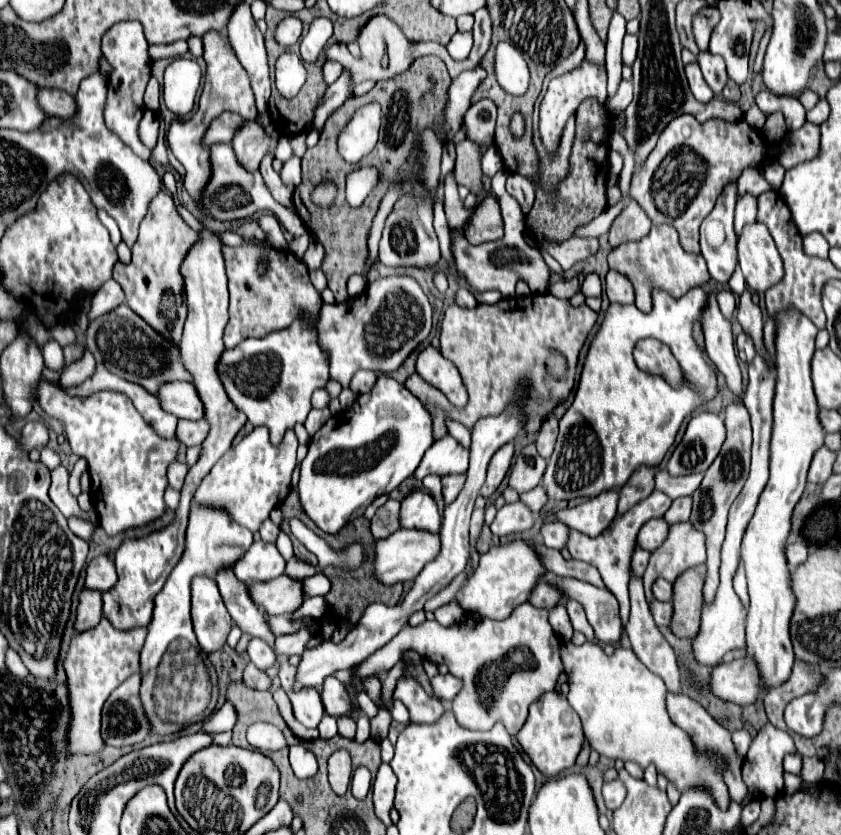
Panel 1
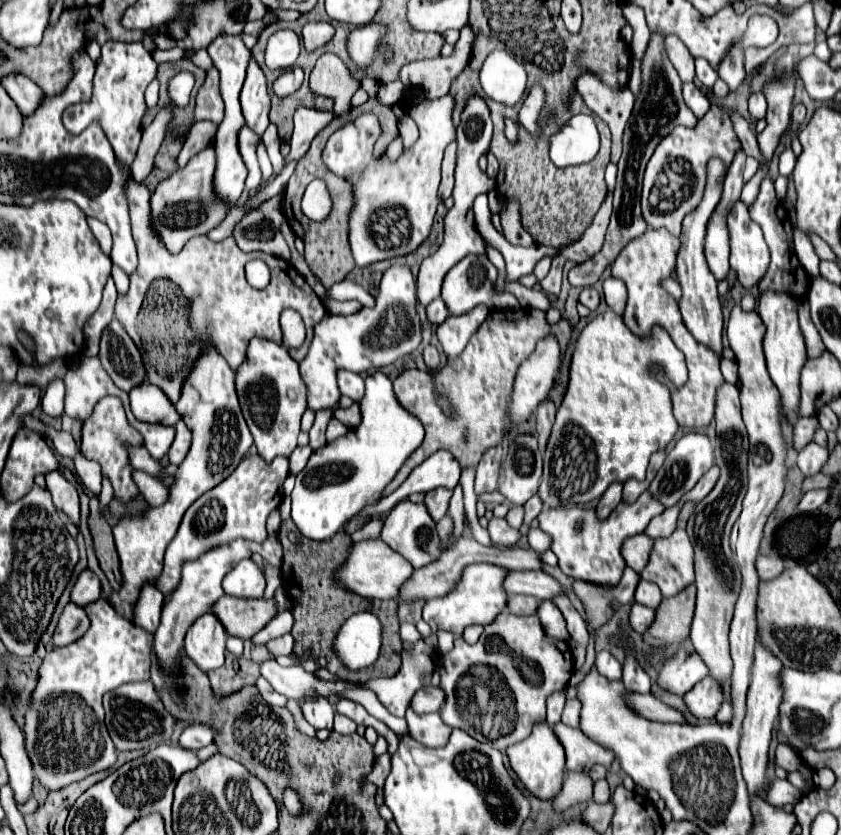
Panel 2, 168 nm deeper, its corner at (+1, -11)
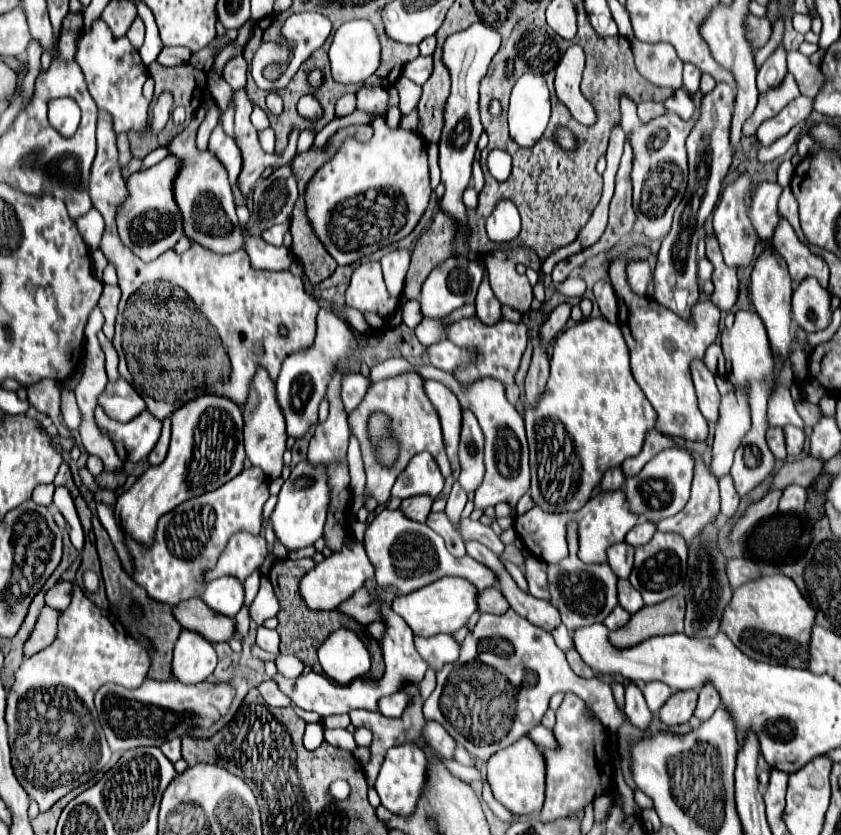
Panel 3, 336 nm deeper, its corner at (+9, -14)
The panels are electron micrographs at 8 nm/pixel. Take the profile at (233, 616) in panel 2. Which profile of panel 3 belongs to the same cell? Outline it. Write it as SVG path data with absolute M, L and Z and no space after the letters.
M201 598L179 602L173 614L183 628L203 634L209 642L229 642L235 636L235 620L215 614Z

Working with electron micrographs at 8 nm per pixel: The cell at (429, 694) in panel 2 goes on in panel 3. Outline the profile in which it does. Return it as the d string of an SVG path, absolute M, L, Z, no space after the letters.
M397 692L379 700L379 712L387 718L401 718L403 710L411 704L411 694Z

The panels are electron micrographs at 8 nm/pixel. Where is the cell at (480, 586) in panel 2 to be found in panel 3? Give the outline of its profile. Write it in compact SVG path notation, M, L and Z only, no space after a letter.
M439 578L433 584L419 588L407 596L399 596L393 602L393 610L409 624L409 628L419 636L435 636L435 634L453 634L467 624L467 620L477 612L477 596L479 590L475 584L467 582L465 578Z

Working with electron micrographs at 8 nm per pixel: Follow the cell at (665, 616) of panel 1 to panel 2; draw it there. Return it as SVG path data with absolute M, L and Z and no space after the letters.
M633 603L631 605L631 611L629 611L629 627L637 633L643 633L647 631L647 627L653 623L655 619L655 611L649 609L649 607L641 607L639 603Z

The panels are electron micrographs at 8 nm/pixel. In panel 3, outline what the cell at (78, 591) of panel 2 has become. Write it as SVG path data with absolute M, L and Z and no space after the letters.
M57 582L47 594L45 594L45 604L55 608L55 610L67 610L71 602L71 582Z

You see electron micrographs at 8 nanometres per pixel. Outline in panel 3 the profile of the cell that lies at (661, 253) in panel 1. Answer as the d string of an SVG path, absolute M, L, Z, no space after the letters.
M635 244L609 264L611 286L619 300L619 328L631 352L631 372L657 410L657 430L661 434L685 440L705 440L707 420L699 412L695 388L691 386L691 362L695 358L703 360L705 350L715 342L719 332L719 308L713 302L699 301L692 308L691 322L687 322L653 298L637 296L627 282L627 264L633 260L647 260L649 256L649 246Z

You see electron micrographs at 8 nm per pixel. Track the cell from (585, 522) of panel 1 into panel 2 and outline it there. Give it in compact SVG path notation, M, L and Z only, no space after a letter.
M611 483L611 487L607 487L607 491L603 493L597 505L597 515L601 519L605 519L605 515L609 515L611 509L615 509L621 503L621 491L623 491L623 483Z

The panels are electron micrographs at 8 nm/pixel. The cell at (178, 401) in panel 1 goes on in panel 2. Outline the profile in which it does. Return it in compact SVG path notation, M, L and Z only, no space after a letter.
M141 383L129 391L129 403L131 411L139 421L147 423L167 423L173 425L179 421L179 413L171 403L167 403L167 397L159 387L151 383Z

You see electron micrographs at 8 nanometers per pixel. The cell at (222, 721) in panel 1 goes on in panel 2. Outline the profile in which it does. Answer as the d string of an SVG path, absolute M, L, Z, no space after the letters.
M189 725L183 729L181 737L179 737L179 747L189 749L189 751L199 751L201 747L213 743L213 735L209 727L197 727L197 725Z

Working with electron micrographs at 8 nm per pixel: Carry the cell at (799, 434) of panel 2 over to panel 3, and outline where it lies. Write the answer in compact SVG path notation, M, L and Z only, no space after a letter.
M771 428L767 430L767 444L771 448L771 452L775 454L777 460L785 460L787 458L787 450L785 450L785 438L783 438L783 430L781 428Z

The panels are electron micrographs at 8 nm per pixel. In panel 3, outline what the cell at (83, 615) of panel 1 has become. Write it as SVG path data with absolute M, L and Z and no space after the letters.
M43 606L41 614L37 618L35 630L29 636L29 640L25 642L25 656L33 656L39 650L47 648L51 642L55 642L55 634L59 628L59 610L51 610L51 606Z

